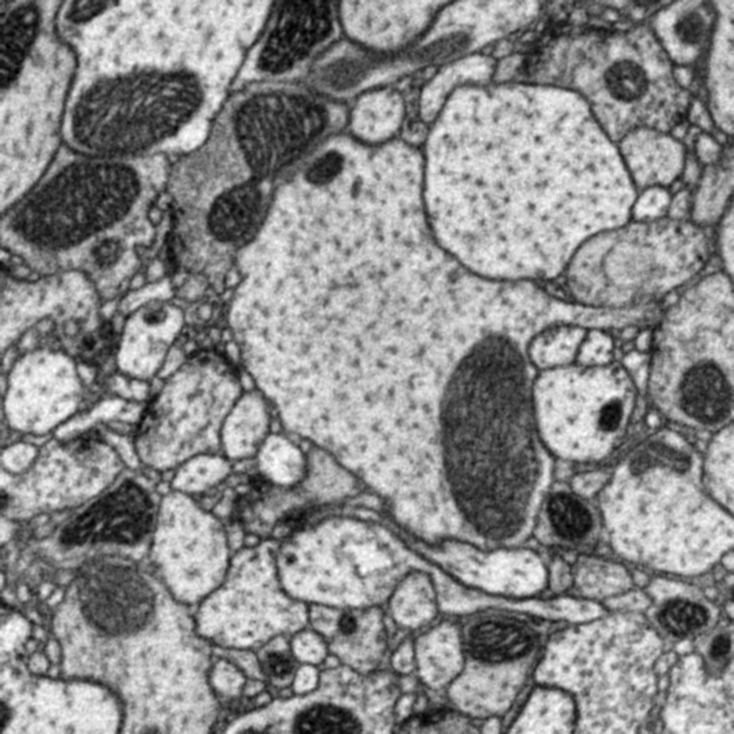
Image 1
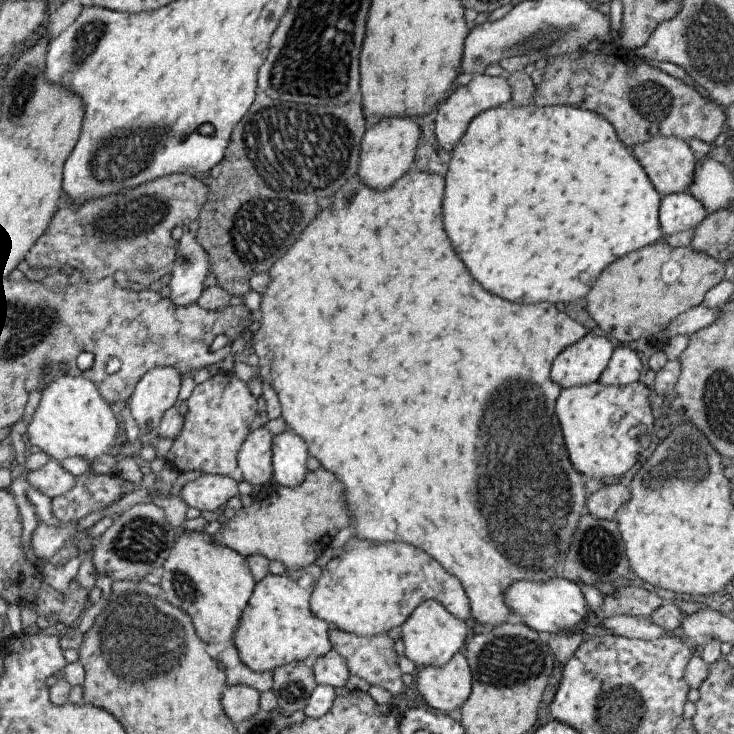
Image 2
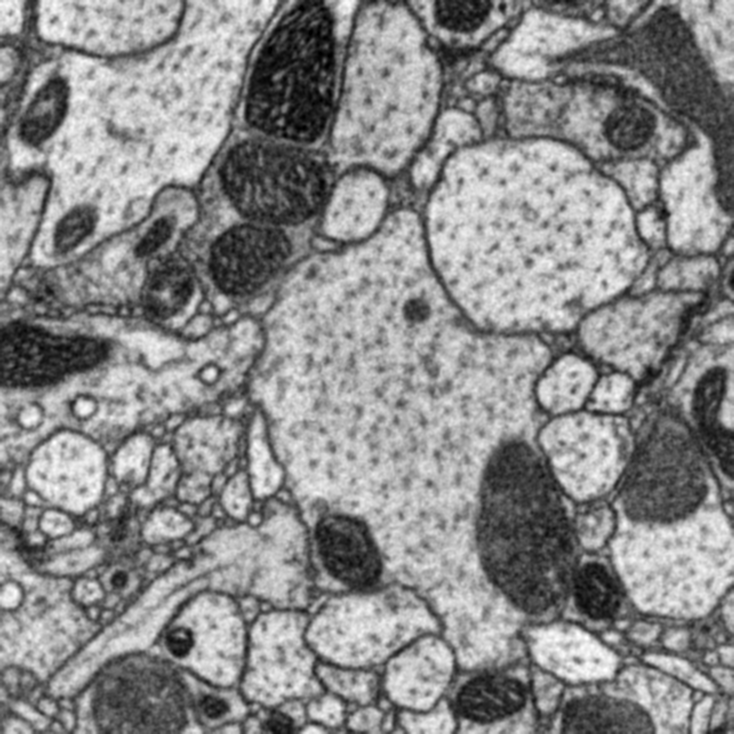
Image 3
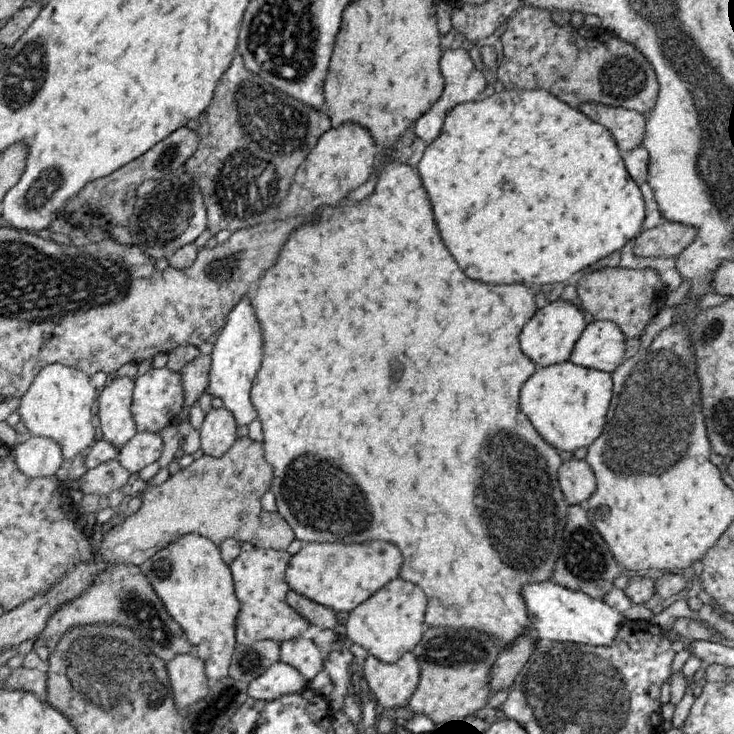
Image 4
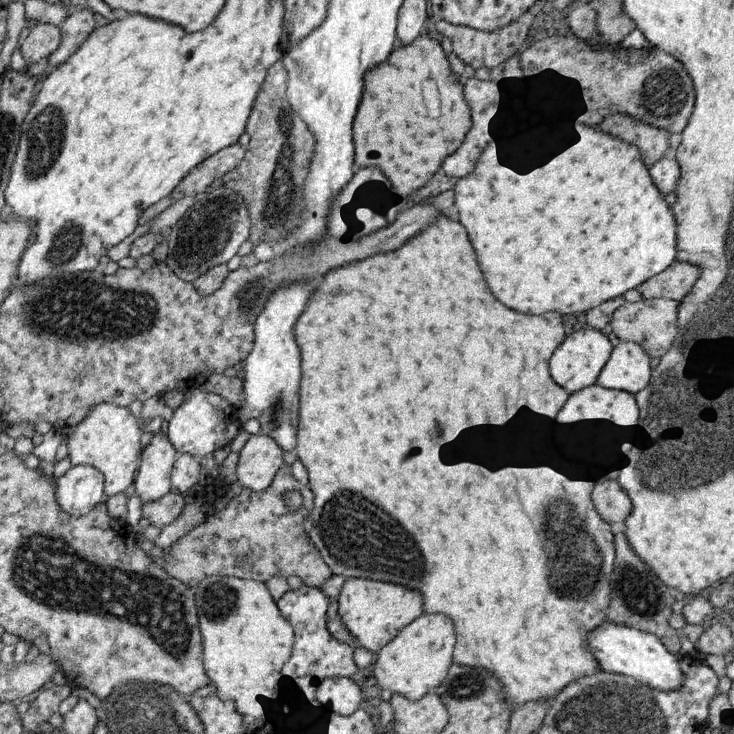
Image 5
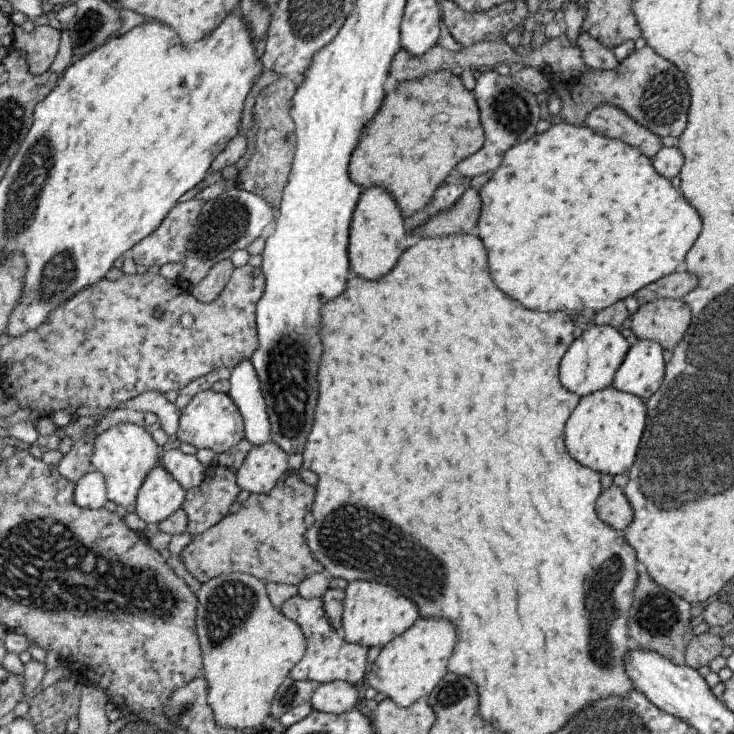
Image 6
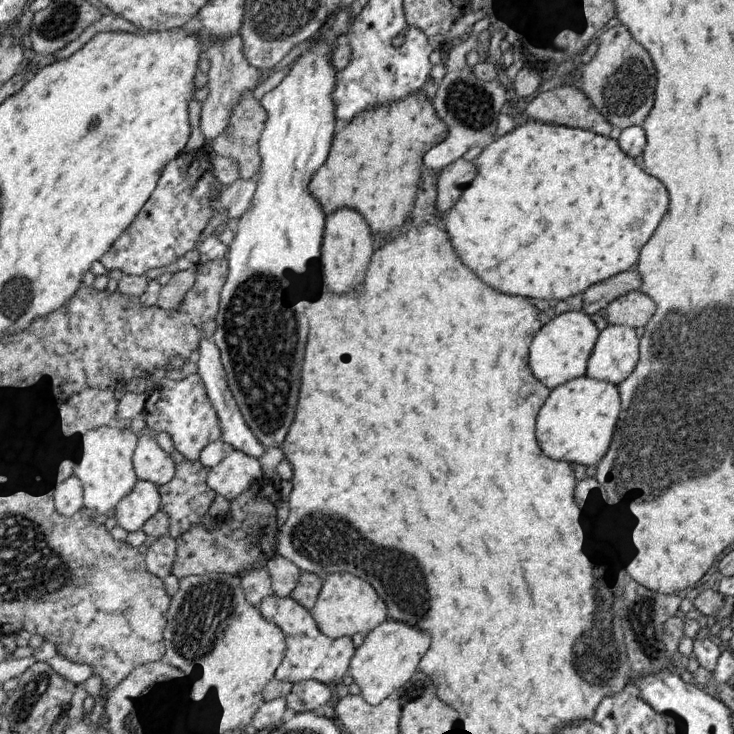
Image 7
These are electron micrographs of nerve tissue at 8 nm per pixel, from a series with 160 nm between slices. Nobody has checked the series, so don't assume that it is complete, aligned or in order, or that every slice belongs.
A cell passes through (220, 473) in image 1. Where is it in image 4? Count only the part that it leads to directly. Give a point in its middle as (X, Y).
(145, 448)

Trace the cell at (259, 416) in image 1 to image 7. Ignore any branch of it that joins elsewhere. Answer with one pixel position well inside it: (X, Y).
(237, 471)

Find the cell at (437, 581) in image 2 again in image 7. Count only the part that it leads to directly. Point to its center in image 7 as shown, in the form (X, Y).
(346, 605)

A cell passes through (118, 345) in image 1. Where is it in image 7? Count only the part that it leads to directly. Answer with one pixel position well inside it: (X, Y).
(142, 502)

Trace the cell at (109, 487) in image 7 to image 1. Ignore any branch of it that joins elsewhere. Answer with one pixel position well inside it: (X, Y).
(42, 391)

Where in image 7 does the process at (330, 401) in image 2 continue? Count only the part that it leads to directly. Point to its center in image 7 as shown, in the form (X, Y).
(415, 462)

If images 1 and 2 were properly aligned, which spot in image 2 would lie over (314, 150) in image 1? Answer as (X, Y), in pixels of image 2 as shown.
(331, 169)

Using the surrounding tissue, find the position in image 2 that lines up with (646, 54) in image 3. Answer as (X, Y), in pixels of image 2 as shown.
(673, 28)

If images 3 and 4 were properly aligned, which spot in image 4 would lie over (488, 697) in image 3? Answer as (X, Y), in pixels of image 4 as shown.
(460, 642)

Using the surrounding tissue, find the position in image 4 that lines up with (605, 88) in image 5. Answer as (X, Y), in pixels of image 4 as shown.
(573, 66)

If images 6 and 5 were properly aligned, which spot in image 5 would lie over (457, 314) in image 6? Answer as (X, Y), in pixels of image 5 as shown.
(454, 314)

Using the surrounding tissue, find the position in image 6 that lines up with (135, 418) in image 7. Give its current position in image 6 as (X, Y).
(168, 422)

